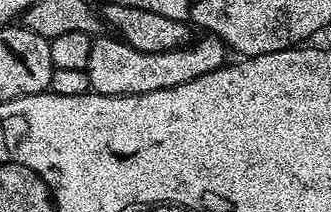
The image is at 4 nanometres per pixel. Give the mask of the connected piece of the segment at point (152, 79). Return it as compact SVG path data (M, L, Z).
M209 33L195 38L185 47L172 49L164 53L144 53L134 49L118 37L112 39L94 39L92 54L84 72L85 82L90 82L89 90L95 95L139 95L152 93L156 89L172 89L172 85L184 85L225 67L228 62L228 48L222 40Z

